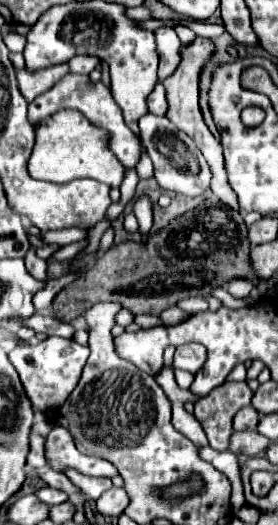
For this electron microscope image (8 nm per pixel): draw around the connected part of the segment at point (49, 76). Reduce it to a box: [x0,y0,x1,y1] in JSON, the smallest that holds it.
[17,64,69,102]

